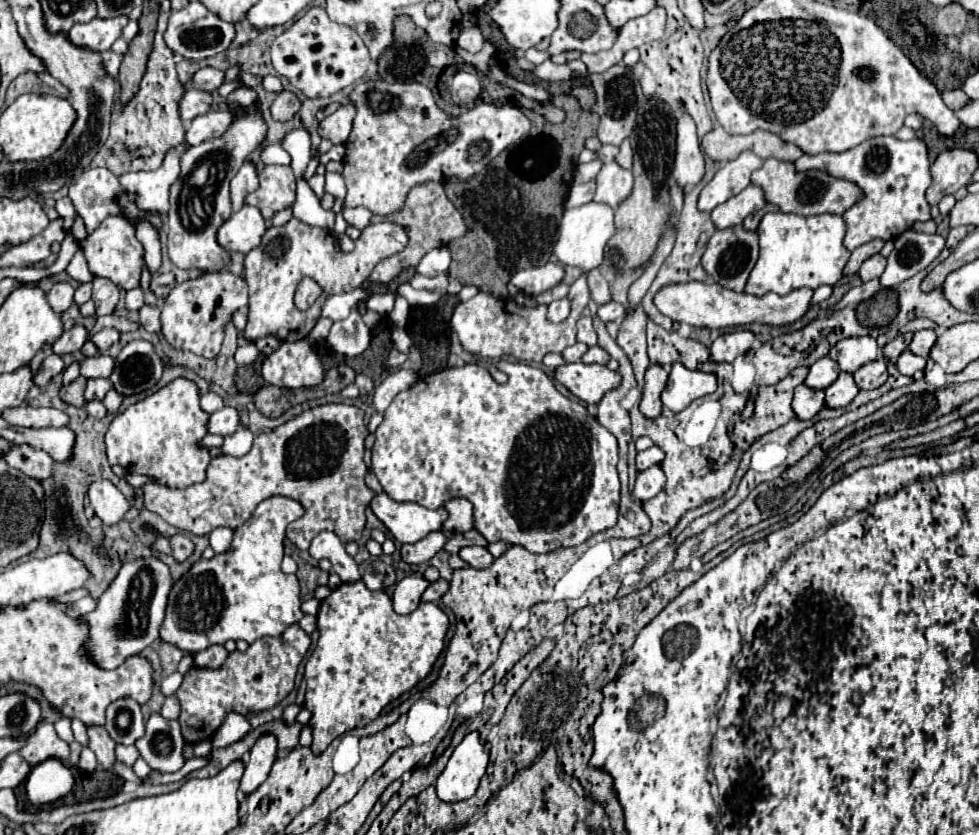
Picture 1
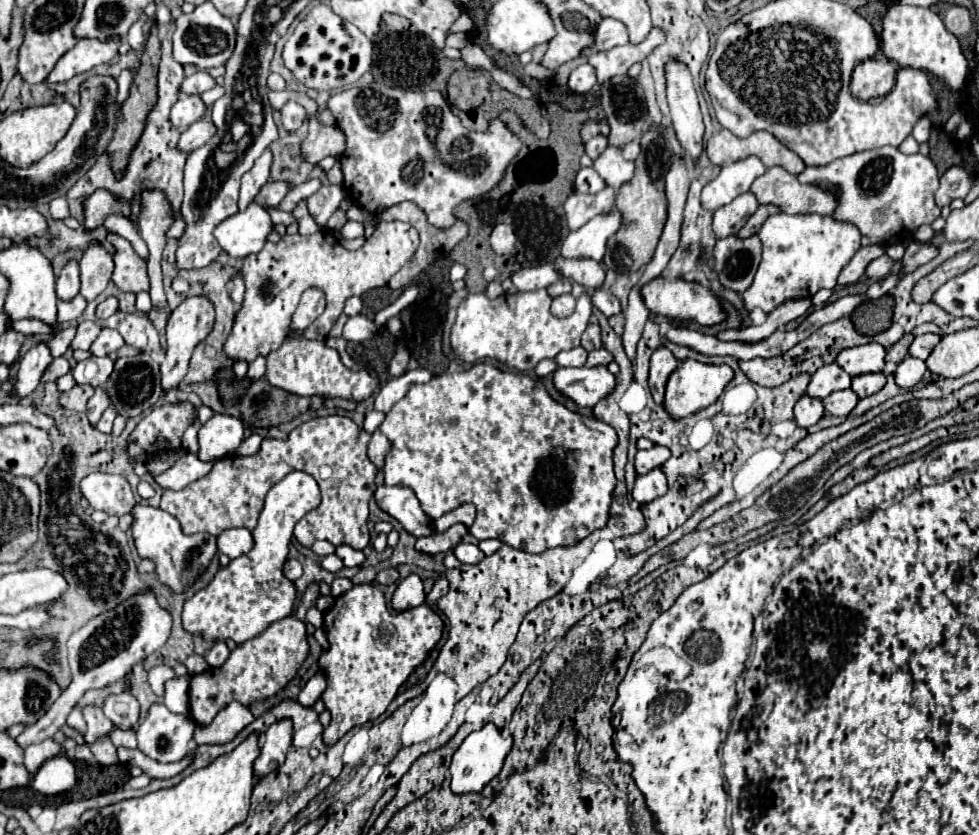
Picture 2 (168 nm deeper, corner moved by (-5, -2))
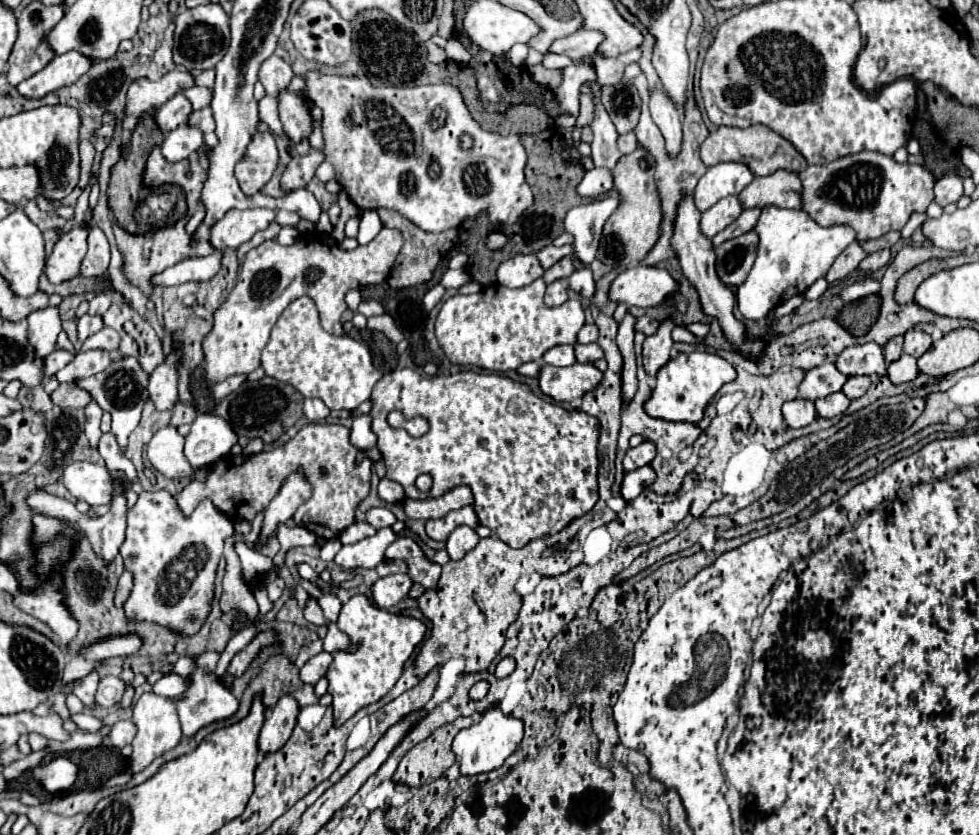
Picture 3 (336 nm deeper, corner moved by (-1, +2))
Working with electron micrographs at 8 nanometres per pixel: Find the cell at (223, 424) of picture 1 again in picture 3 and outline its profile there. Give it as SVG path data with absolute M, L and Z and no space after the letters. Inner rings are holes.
M198 414L186 436L184 454L192 466L208 466L224 458L236 442L238 436L220 416Z

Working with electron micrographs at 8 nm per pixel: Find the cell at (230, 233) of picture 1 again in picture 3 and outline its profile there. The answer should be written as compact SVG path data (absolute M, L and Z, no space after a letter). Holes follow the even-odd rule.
M268 208L256 210L228 210L222 220L218 220L210 230L210 244L214 250L238 248L248 242L256 232L266 230L274 220L276 212Z

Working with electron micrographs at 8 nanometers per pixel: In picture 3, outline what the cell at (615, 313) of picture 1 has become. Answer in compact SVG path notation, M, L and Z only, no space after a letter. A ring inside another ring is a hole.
M578 268L578 270L574 270L574 272L566 278L566 282L568 282L568 286L570 286L576 294L580 294L580 296L584 296L584 298L592 298L592 296L594 296L596 284L594 284L592 270L590 270L590 268Z

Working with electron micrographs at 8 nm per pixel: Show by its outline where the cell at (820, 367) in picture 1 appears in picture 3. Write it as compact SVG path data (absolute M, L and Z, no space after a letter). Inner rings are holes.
M834 360L824 362L822 366L816 366L806 372L804 380L798 386L798 396L804 400L818 400L828 394L840 392L842 386L846 384L846 376L840 374L834 366Z

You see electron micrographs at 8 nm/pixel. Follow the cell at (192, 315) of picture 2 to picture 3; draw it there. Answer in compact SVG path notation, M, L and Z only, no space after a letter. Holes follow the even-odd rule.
M174 344L174 352L166 356L166 360L150 374L148 382L148 398L154 402L156 410L170 410L178 402L178 374L176 362L182 358L178 344Z

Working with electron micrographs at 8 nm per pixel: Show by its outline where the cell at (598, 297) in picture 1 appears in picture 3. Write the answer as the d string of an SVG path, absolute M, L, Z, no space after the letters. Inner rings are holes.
M546 246L544 250L540 250L536 256L538 256L538 262L540 262L540 266L546 270L546 268L550 268L550 266L554 266L560 258L564 258L564 256L568 256L568 254L572 254L574 250L572 250L572 246L560 246L560 248L556 248L556 246Z

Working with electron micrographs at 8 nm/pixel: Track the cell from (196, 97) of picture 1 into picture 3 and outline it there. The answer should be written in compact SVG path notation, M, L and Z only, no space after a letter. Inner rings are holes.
M176 94L156 110L154 118L162 132L170 132L170 130L178 128L180 124L188 122L190 112L192 112L192 104L182 94Z

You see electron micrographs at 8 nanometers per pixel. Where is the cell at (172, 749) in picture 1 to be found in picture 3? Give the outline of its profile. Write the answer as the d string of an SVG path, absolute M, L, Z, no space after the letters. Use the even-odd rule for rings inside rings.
M144 692L138 702L134 704L134 716L132 722L138 726L138 734L132 740L132 748L134 754L130 756L130 772L138 772L142 768L146 768L158 754L162 754L164 750L174 748L180 738L182 738L182 730L180 730L180 720L176 714L176 706L172 700L162 698L154 692Z

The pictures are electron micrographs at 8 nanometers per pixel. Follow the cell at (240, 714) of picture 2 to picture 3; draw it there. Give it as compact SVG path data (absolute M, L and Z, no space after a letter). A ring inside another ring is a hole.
M216 652L200 654L196 658L196 670L188 676L188 689L180 698L174 700L184 736L196 734L202 726L206 726L210 722L230 718L238 710L238 700L234 698L234 694L229 689L222 685L220 678L214 674L218 660L220 660L220 654L216 654Z

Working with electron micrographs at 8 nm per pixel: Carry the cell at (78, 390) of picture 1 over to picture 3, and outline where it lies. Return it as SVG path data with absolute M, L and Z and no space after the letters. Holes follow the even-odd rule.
M60 384L52 394L52 402L60 408L84 408L92 400L86 390L80 390L76 384Z

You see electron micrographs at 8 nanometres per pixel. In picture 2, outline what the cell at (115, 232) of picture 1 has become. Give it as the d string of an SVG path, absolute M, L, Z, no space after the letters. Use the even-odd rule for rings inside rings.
M108 232L106 240L114 246L114 272L112 282L124 290L124 292L142 292L148 290L148 276L146 276L146 260L142 260L134 248L130 248L130 242L118 236L116 232Z

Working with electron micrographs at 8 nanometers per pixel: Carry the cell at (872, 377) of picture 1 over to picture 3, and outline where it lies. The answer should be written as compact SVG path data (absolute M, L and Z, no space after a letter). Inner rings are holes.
M852 376L852 378L848 378L848 382L844 384L844 390L842 390L842 392L844 392L850 400L856 400L856 398L864 396L868 388L870 388L870 378Z

